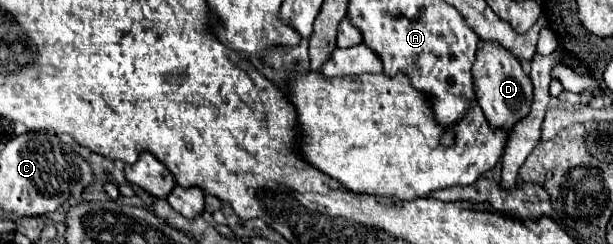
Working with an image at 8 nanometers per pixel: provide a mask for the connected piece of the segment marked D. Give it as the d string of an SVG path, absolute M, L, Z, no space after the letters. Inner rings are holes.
M481 39L481 45L477 45L473 79L473 85L477 89L477 101L493 127L513 127L529 113L529 103L533 97L531 81L521 69L517 57L513 57L507 49L501 49L501 45L497 45L495 41Z

